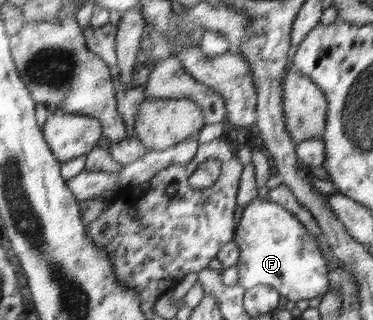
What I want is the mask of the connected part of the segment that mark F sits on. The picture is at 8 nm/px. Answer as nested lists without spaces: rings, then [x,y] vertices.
[[[255,197],[241,213],[241,221],[234,231],[235,245],[239,247],[239,259],[236,265],[238,269],[238,285],[243,289],[251,289],[258,285],[270,286],[281,296],[291,302],[311,300],[319,295],[325,296],[329,286],[329,267],[324,255],[318,247],[313,236],[311,236],[303,225],[286,211],[284,207],[268,199]]]

